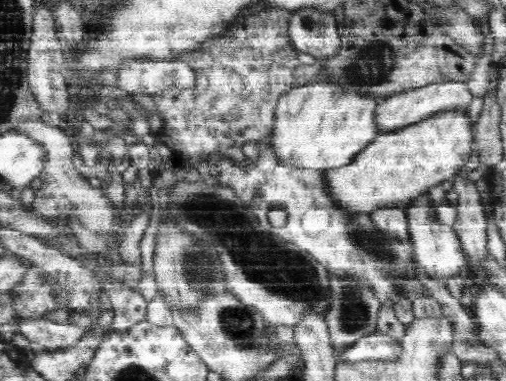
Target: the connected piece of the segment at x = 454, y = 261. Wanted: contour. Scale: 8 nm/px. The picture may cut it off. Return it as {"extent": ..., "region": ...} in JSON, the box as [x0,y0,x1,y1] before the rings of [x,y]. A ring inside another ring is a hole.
{"extent":[406,196,466,285],"region":[[[427,196],[416,198],[414,203],[412,208],[406,210],[408,231],[412,237],[416,262],[431,280],[443,282],[443,285],[446,285],[449,278],[463,275],[466,272],[466,259],[462,245],[452,226],[439,221],[434,206],[431,205]]]}

